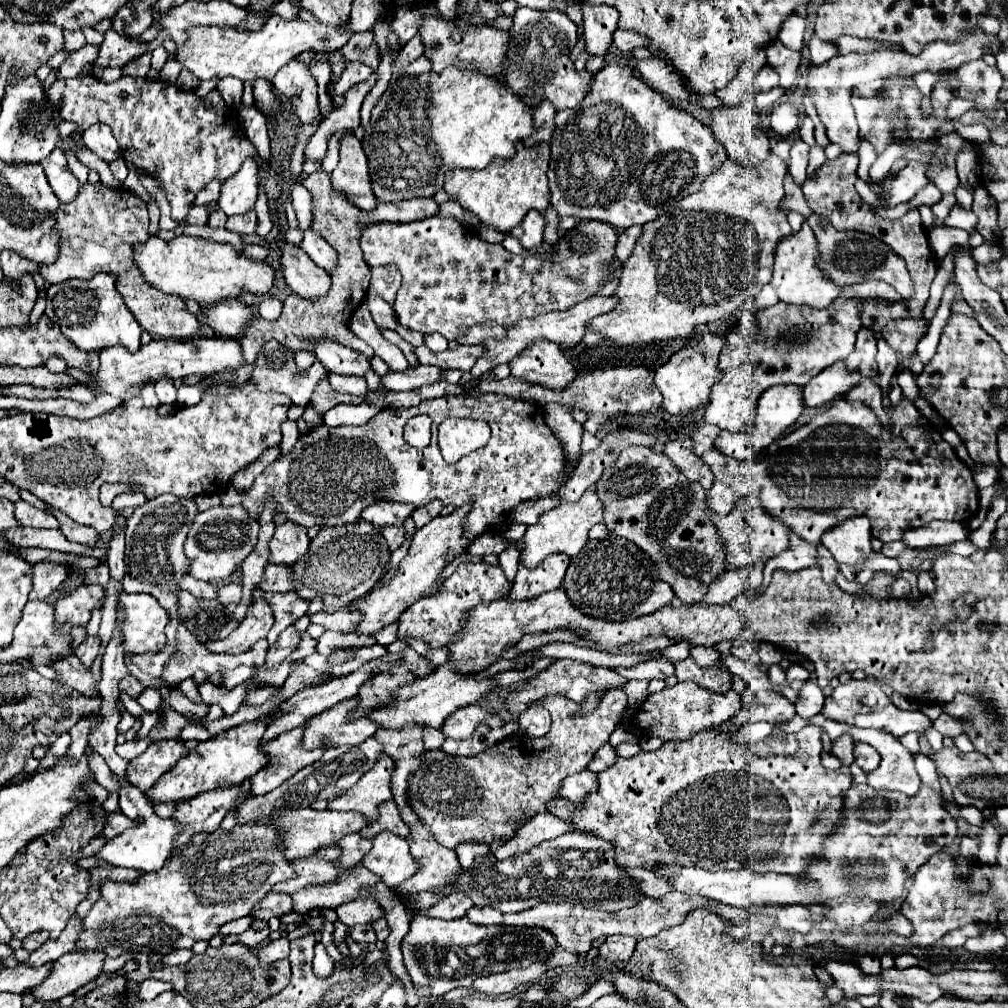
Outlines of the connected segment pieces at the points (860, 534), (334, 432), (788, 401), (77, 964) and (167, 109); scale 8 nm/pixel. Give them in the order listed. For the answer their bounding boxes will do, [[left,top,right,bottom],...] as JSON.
[[821,516,871,564],[243,394,563,542],[715,384,805,460],[31,950,107,1002],[47,74,255,222]]

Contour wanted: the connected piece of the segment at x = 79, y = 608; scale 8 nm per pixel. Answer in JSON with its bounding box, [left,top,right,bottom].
[55,586,103,626]

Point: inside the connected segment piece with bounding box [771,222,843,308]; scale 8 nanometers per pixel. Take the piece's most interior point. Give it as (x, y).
(797, 278)

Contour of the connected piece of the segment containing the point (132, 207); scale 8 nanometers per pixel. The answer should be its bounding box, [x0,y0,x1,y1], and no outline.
[39,182,201,338]

